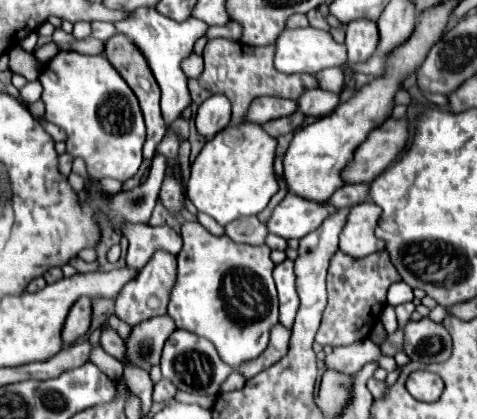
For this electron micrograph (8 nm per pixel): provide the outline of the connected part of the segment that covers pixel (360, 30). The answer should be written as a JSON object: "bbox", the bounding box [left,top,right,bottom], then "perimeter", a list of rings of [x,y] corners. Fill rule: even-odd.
{"bbox":[346,20,378,64],"perimeter":[[[354,20],[346,26],[346,48],[348,64],[366,62],[378,44],[378,28],[368,20]]]}

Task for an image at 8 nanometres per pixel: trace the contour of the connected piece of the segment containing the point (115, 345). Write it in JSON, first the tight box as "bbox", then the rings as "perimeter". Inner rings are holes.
{"bbox":[100,324,124,360],"perimeter":[[[102,324],[100,344],[102,344],[102,348],[104,348],[110,356],[114,356],[114,358],[118,358],[118,360],[120,360],[120,356],[124,356],[124,340],[122,340],[122,338],[118,336],[118,332],[116,332],[112,326],[108,326],[108,324]]]}

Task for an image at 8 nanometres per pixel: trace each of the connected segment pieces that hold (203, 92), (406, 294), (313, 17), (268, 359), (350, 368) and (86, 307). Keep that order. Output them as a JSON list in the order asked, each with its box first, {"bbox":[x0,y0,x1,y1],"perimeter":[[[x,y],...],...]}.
[{"bbox":[188,38,318,124],"perimeter":[[[216,38],[210,40],[204,48],[204,72],[198,80],[188,80],[188,86],[192,88],[192,100],[194,104],[202,104],[212,94],[224,94],[232,102],[232,122],[240,124],[244,120],[244,114],[250,106],[250,102],[258,96],[276,96],[276,98],[288,98],[298,100],[304,90],[316,88],[318,82],[312,74],[282,74],[276,72],[274,64],[274,44],[272,46],[244,46],[236,40],[228,38]]]},{"bbox":[388,282,414,306],"perimeter":[[[396,282],[390,286],[388,290],[388,304],[390,306],[398,306],[398,304],[404,304],[404,302],[412,302],[414,294],[412,294],[412,288],[404,282]]]},{"bbox":[306,4,332,32],"perimeter":[[[322,4],[322,6],[318,6],[316,10],[312,10],[310,14],[306,14],[308,16],[308,20],[310,20],[310,26],[314,26],[314,28],[320,28],[320,30],[324,30],[324,32],[330,32],[332,28],[330,28],[330,24],[328,24],[328,6],[326,4]]]},{"bbox":[240,324,290,378],"perimeter":[[[276,324],[276,328],[272,328],[268,348],[254,362],[250,360],[248,364],[244,364],[244,368],[240,368],[240,372],[246,378],[252,378],[258,372],[262,372],[262,370],[270,368],[272,364],[276,364],[278,360],[282,360],[288,354],[288,348],[290,348],[290,330],[284,328],[282,324]]]},{"bbox":[326,338,396,374],"perimeter":[[[370,338],[358,340],[358,342],[348,344],[348,346],[334,348],[334,352],[326,356],[326,366],[328,368],[336,368],[336,370],[342,370],[346,374],[362,370],[362,366],[368,364],[368,362],[376,362],[378,366],[386,368],[388,372],[392,372],[396,368],[394,358],[384,356],[382,350]]]},{"bbox":[62,296,92,346],"perimeter":[[[82,296],[72,304],[72,308],[68,312],[68,318],[64,322],[64,328],[62,328],[62,342],[64,344],[70,346],[76,338],[80,338],[80,336],[84,336],[88,332],[90,314],[92,314],[90,298]]]}]

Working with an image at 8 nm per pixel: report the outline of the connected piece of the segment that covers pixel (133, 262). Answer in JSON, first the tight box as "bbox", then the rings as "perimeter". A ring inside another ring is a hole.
{"bbox":[126,226,182,269],"perimeter":[[[148,226],[144,228],[128,228],[126,236],[130,246],[126,254],[126,265],[132,269],[142,269],[156,251],[164,248],[167,252],[177,255],[182,250],[182,238],[168,226]]]}

